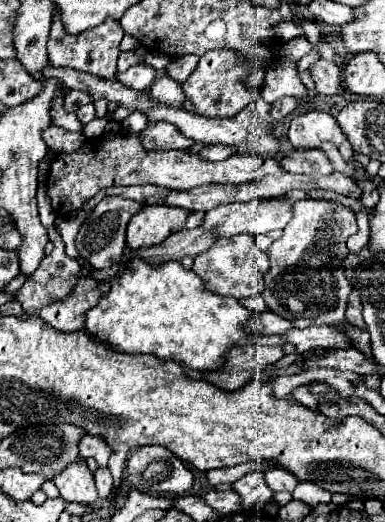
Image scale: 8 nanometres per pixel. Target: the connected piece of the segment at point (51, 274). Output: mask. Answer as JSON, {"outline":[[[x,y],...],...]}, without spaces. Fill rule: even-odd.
{"outline":[[[50,227],[48,229],[48,237],[50,241],[54,243],[54,251],[50,255],[46,255],[42,259],[42,265],[26,279],[26,283],[22,285],[22,289],[16,293],[16,299],[22,303],[22,309],[26,313],[32,313],[36,309],[42,309],[54,301],[62,301],[70,295],[72,287],[76,285],[76,281],[80,279],[80,265],[76,259],[70,259],[66,253],[64,253],[64,241],[60,239],[60,233],[56,227]]]}

